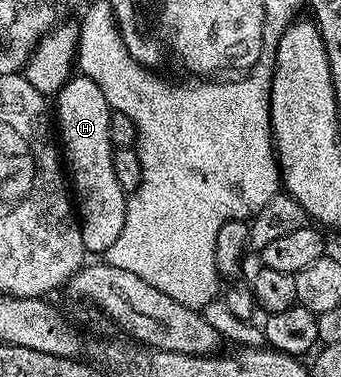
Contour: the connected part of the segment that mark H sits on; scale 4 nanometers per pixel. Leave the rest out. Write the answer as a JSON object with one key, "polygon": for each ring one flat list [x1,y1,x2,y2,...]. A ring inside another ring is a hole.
{"polygon":[[83,76,69,78,68,83,54,95,54,126,58,131,62,158,70,175,71,189,74,191,74,206,78,211,82,244,89,255,96,254,92,256,103,256,113,246,114,240,118,240,118,235,122,233,122,224,126,224,128,199,114,172,114,147,110,138,110,120,113,113,106,96,102,96,102,88,98,88,94,80]]}

